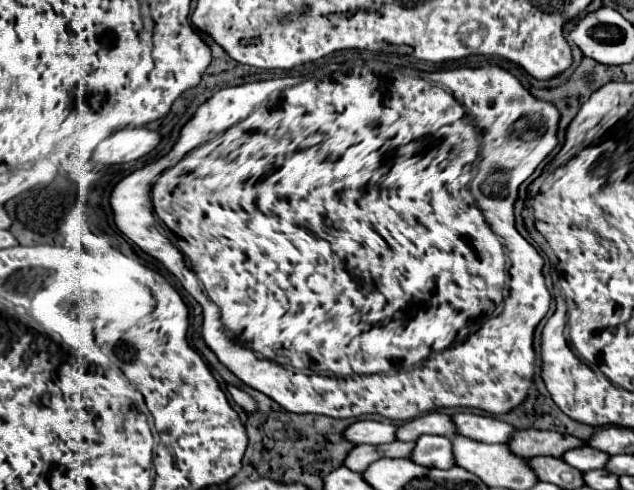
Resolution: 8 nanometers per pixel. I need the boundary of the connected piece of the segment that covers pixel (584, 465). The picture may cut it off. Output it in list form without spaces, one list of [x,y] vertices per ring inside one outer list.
[[[583,446],[583,448],[575,448],[563,454],[563,460],[581,470],[581,472],[589,472],[589,470],[603,470],[607,466],[611,456],[607,456],[607,452],[599,452],[591,446]]]

